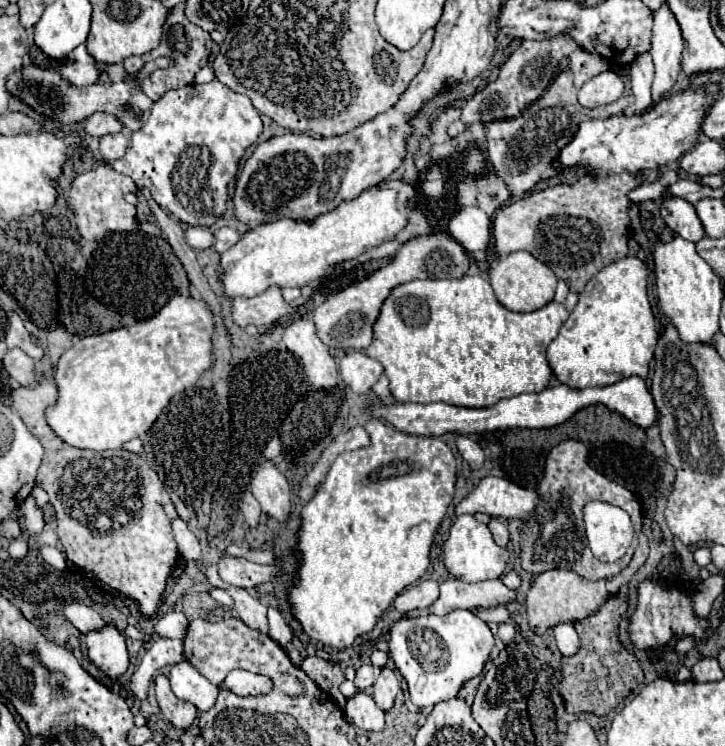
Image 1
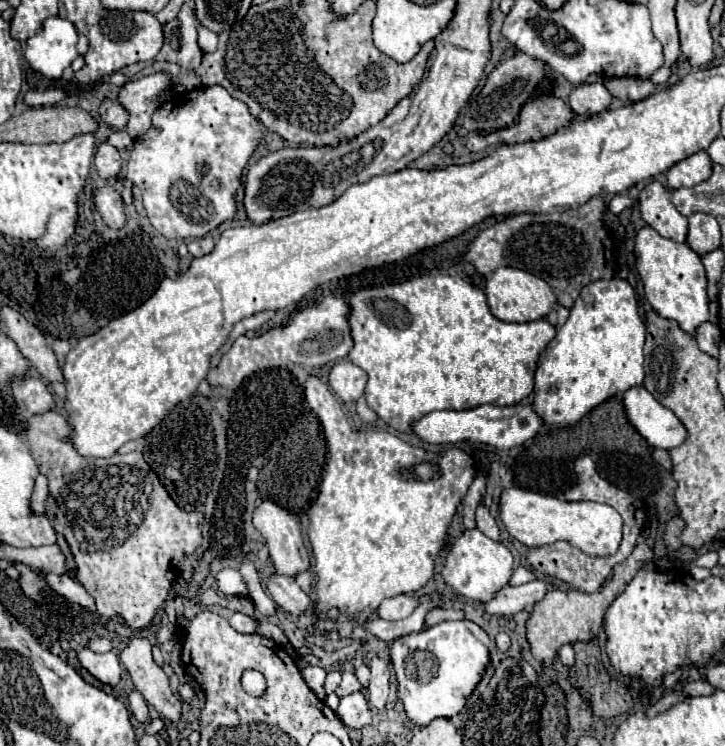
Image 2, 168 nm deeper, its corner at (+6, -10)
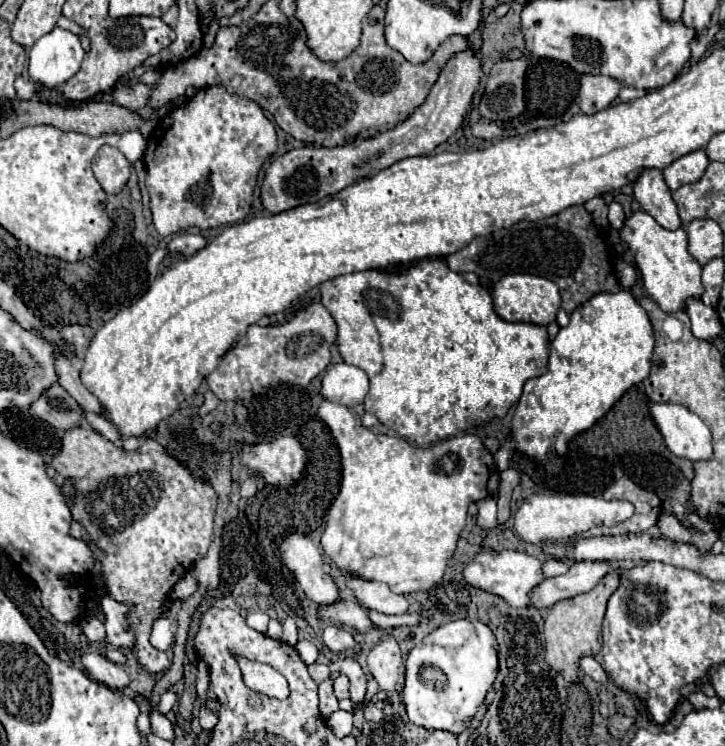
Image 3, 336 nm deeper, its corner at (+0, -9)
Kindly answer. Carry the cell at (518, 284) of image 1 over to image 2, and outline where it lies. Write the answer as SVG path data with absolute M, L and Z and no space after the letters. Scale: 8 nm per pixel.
M499 268L487 282L485 286L485 294L487 294L487 302L491 308L491 314L503 322L531 322L531 320L541 320L549 314L549 310L555 304L555 294L551 290L551 286L517 268Z

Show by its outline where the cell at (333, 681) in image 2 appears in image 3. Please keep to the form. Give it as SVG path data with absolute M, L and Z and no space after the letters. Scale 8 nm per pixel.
M333 677L319 683L319 711L323 719L337 711L337 697L333 695Z

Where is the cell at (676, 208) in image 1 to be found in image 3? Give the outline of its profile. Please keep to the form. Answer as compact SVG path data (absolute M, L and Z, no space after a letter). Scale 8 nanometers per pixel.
M645 169L633 185L633 195L641 209L649 213L661 227L673 231L683 225L677 203L673 201L671 189L665 185L659 169Z

